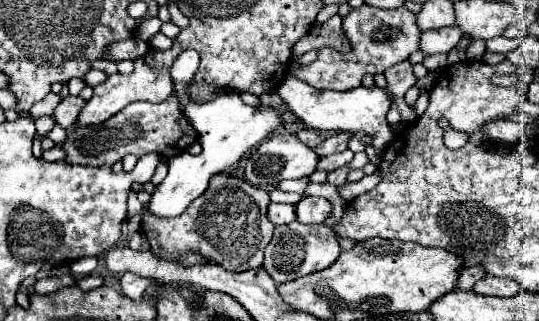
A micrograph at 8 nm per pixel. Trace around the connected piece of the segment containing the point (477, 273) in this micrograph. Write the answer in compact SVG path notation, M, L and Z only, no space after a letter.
M468 266L468 268L464 268L462 274L460 274L458 290L472 290L474 284L476 284L478 280L482 280L482 278L486 278L484 266Z

